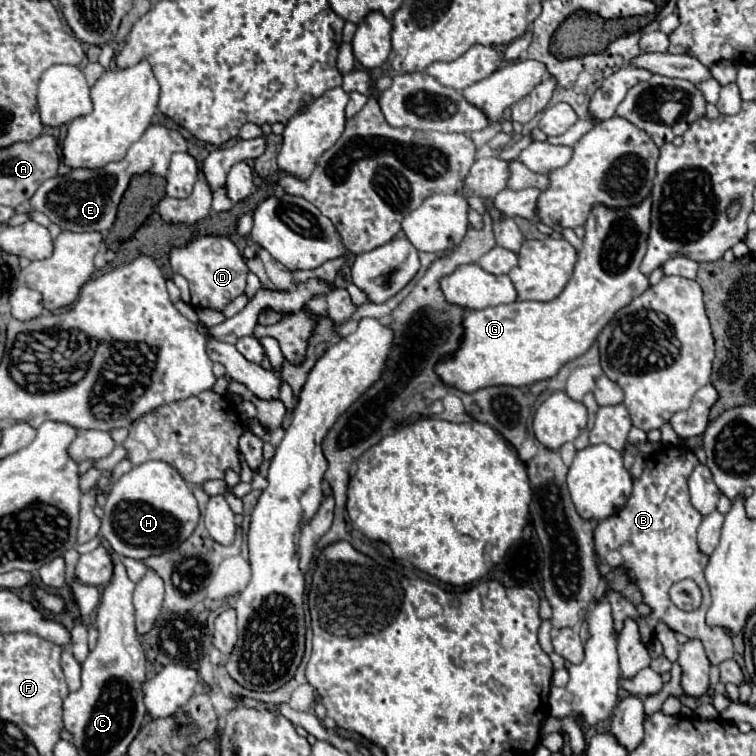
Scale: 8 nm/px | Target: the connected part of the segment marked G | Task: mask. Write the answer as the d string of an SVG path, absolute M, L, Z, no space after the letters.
M650 197L640 205L620 209L594 205L584 225L586 235L578 251L574 275L560 297L546 303L514 301L468 311L464 319L466 339L462 341L462 351L436 367L442 381L466 393L490 385L524 387L554 377L564 363L584 355L616 311L650 287L648 277L640 271L648 247L650 207Z

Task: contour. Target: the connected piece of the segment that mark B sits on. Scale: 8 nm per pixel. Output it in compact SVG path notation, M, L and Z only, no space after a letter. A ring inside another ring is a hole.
M662 447L660 451L648 455L642 477L634 481L634 489L632 489L632 495L626 507L620 509L616 515L598 523L594 531L594 541L596 541L600 573L606 575L610 567L618 567L618 565L626 567L630 577L636 579L638 589L644 595L644 601L652 609L652 613L646 619L640 619L638 615L634 615L632 603L626 603L626 599L622 599L614 591L606 591L604 599L608 599L612 605L612 617L614 617L616 631L622 629L622 623L626 617L632 617L638 621L642 639L648 643L650 637L654 635L654 625L658 621L664 621L672 631L678 631L690 639L698 637L706 647L706 655L710 663L720 665L722 661L732 659L734 645L732 645L730 631L716 627L716 625L706 625L706 619L704 619L712 603L710 589L704 579L704 569L710 557L698 549L696 531L702 523L702 515L692 507L688 485L686 485L686 479L690 477L690 471L696 465L698 465L698 459L688 447ZM686 577L698 583L698 587L702 589L702 597L704 597L700 609L692 613L680 611L668 597L668 589L672 587L672 583L686 579Z

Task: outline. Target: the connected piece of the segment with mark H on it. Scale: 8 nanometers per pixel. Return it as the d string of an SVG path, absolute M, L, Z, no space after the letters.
M146 461L124 473L114 483L102 509L104 517L96 539L100 543L108 541L110 547L122 557L140 561L178 547L178 543L192 535L200 519L198 503L186 481L164 461Z

